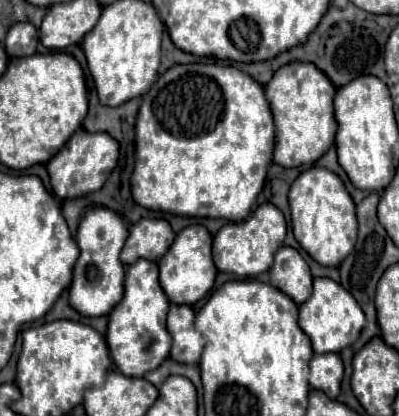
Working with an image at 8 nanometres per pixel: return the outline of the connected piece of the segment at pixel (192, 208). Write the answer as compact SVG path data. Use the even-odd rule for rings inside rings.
M176 64L144 94L138 110L132 196L140 206L150 210L240 222L250 214L264 186L274 154L274 134L274 120L264 88L250 74L224 64Z

